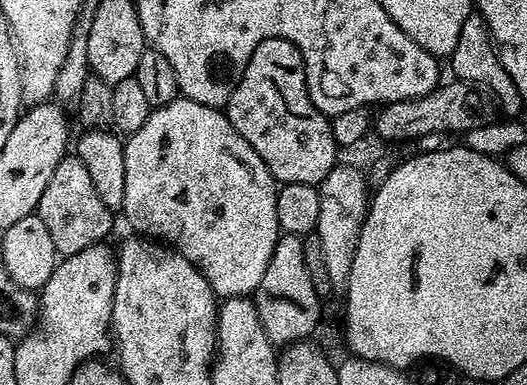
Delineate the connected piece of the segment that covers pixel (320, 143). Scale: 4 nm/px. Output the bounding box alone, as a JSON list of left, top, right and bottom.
[227,38,339,186]

